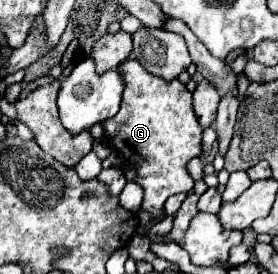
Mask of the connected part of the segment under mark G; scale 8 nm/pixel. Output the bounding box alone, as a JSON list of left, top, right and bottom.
[103,60,201,220]

